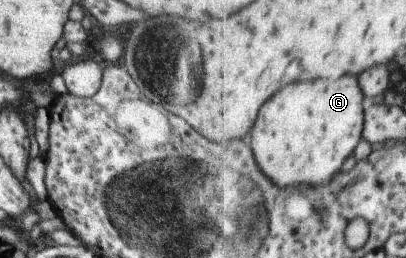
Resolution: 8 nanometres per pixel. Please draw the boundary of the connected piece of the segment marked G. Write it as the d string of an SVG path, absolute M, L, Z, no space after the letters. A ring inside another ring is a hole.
M353 74L341 76L337 82L311 78L285 86L275 98L263 104L259 122L255 122L251 144L256 161L264 174L283 188L331 182L364 136L367 104L359 80Z

